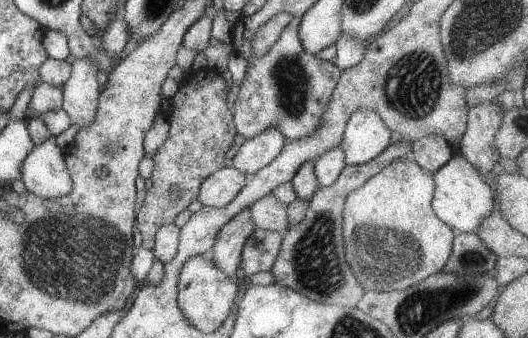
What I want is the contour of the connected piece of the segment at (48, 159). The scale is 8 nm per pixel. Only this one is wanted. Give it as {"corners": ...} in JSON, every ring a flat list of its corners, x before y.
{"corners":[[50,136,42,144,35,145,20,166,20,180,27,191,48,199,67,194,72,187,64,155]]}

